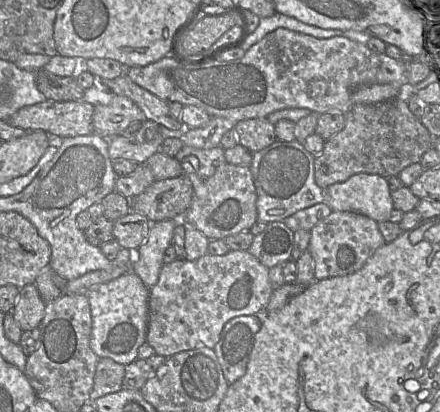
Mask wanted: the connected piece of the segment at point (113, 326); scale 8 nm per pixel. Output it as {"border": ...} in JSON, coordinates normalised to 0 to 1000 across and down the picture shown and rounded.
{"border":[[[293,663],[202,706],[198,723],[209,772],[205,840],[225,869],[250,869],[284,888],[316,871],[314,847],[332,830],[341,701],[314,667]]]}

